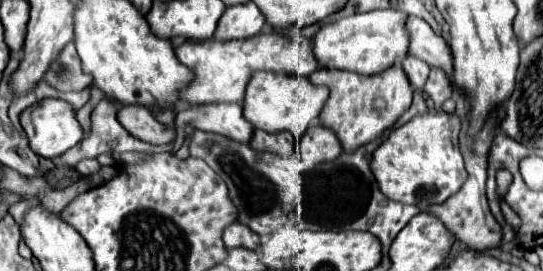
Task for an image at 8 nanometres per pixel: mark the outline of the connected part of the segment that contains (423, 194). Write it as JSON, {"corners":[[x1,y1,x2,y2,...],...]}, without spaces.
{"corners":[[444,111,416,115,408,123,392,129,388,139,374,151,370,161,370,169,380,191,392,201,416,205,422,211,430,205,444,203,462,187,464,179,468,177,464,169,464,157,460,153,458,133,460,117]]}

